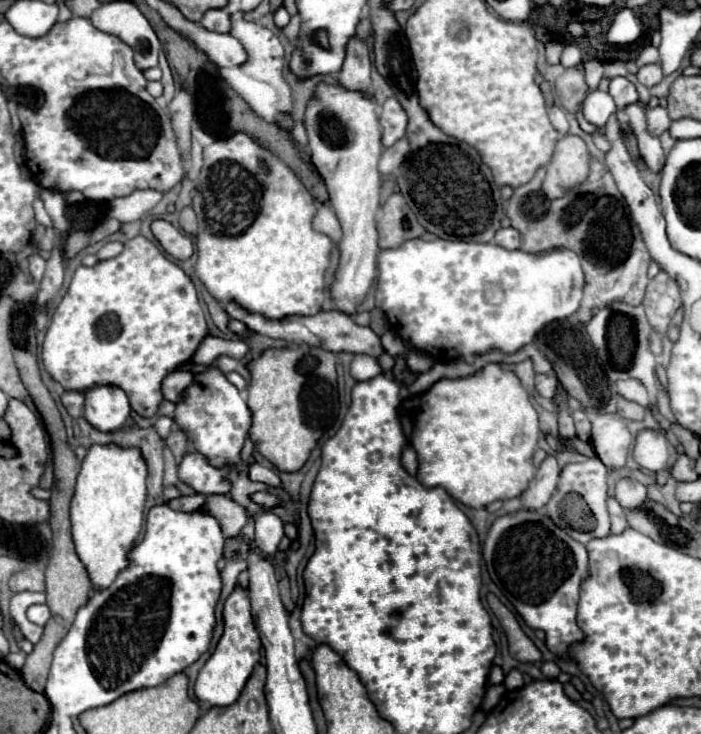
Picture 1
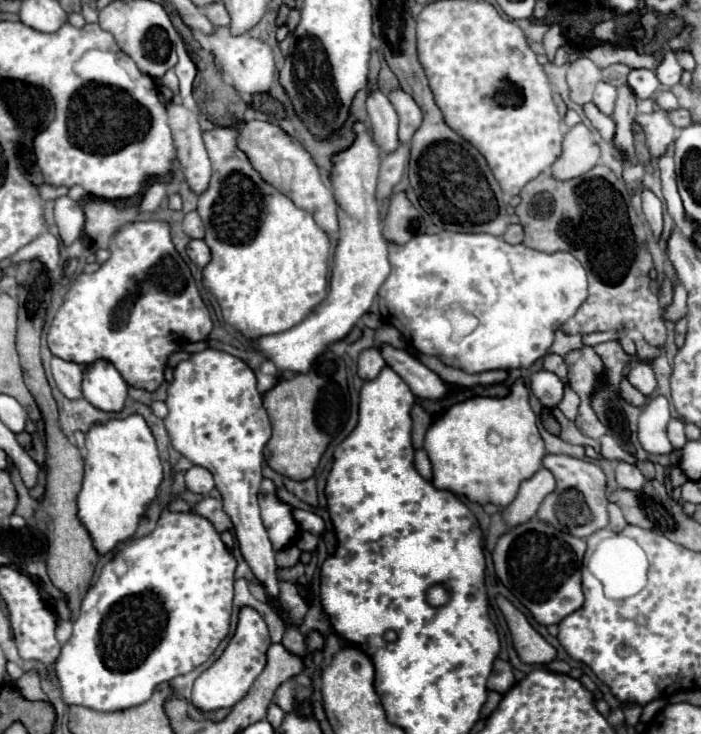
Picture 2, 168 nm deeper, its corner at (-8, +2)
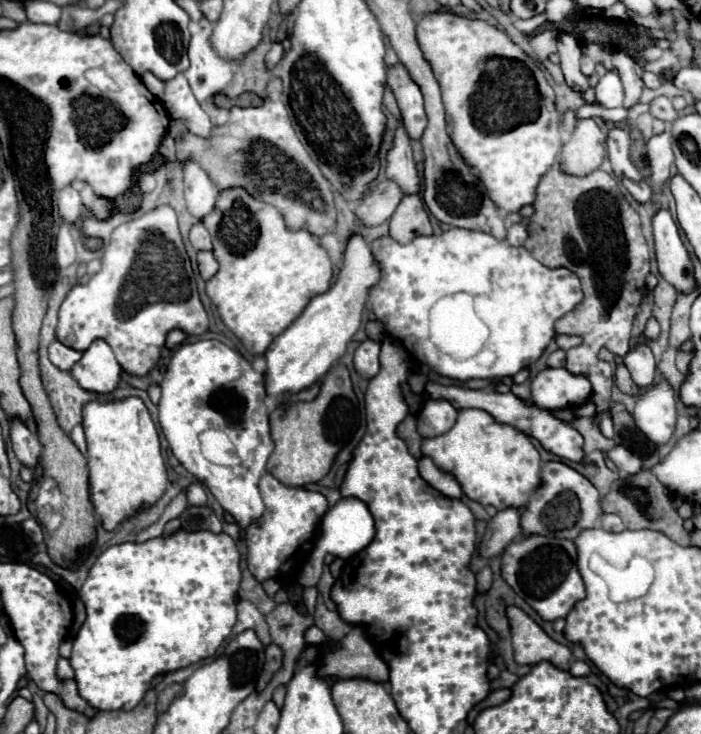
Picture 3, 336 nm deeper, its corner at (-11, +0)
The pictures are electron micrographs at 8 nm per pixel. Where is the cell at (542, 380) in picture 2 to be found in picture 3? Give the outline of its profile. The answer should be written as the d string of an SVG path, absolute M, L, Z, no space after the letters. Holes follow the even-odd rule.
M544 369L532 379L532 403L544 409L580 407L592 395L586 375L574 375L568 369Z

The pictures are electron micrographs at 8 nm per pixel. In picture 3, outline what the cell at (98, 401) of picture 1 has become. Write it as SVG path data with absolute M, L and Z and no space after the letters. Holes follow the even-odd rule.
M102 339L92 341L92 345L82 353L82 359L74 363L72 375L80 387L96 393L110 393L120 381L122 367L118 365L110 345Z

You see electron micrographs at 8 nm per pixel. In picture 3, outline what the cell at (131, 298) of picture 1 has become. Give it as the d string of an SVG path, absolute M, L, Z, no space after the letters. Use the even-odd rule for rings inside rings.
M158 205L142 217L114 229L110 243L104 247L102 269L92 275L86 285L76 285L64 299L56 335L62 343L68 343L68 347L76 347L78 351L86 351L92 339L104 339L126 373L146 375L158 363L160 347L164 347L166 335L172 329L180 329L186 335L202 335L208 331L208 315L198 297L196 279L178 231L176 213L168 205Z

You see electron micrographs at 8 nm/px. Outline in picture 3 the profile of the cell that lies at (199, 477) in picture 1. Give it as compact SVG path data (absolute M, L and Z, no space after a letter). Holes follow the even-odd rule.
M192 483L186 489L186 495L188 495L190 505L206 505L206 491L204 491L202 483Z

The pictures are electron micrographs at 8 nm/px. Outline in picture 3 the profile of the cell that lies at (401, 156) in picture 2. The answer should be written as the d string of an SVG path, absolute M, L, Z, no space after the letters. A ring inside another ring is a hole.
M382 181L372 195L368 195L368 199L364 199L356 209L354 215L360 219L362 225L366 227L376 227L382 225L384 221L388 221L392 217L392 213L396 211L398 203L400 203L402 195L400 189L396 187L396 183L392 181Z

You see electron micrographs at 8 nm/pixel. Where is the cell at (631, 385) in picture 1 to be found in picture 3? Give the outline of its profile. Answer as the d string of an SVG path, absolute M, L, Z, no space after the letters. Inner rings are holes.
M638 343L624 355L624 365L628 367L634 383L638 387L648 387L654 383L656 377L656 363L648 345Z

